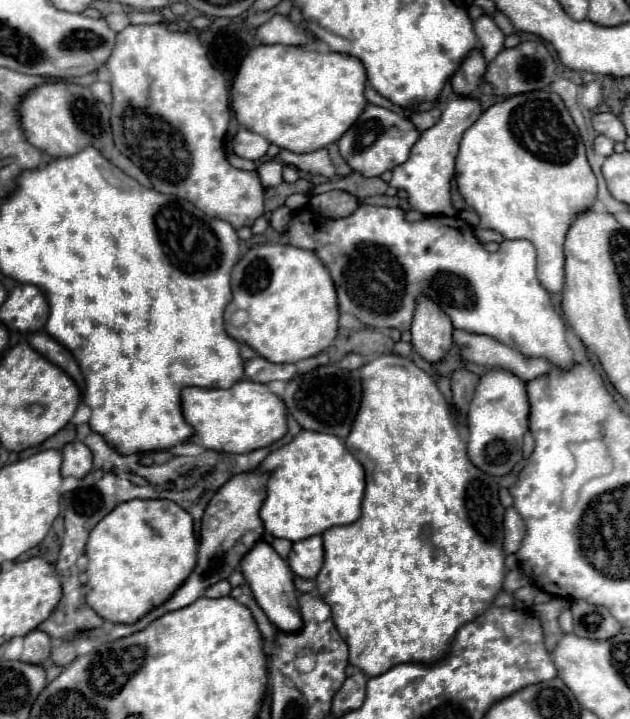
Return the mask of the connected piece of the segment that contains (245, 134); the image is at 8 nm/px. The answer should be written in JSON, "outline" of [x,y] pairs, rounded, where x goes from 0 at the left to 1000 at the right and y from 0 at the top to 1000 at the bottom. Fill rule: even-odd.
{"outline":[[[381,178],[371,192],[371,214],[378,214],[381,220],[390,220],[390,223],[400,223],[400,225],[419,220],[425,203],[429,200],[416,189],[410,189],[397,181],[387,181],[387,178]]]}

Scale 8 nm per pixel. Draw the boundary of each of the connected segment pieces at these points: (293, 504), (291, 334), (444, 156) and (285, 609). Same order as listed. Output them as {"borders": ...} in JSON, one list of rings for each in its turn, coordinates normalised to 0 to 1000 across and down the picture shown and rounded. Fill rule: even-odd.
{"borders":[[[[479,598],[460,618],[429,629],[410,654],[425,659],[422,695],[413,707],[413,720],[419,737],[438,748],[470,754],[511,743],[527,732],[559,729],[571,718],[581,673],[575,645],[549,626],[546,615],[527,604]]],[[[410,339],[368,376],[368,417],[356,434],[356,459],[429,503],[476,503],[517,487],[533,470],[537,439],[530,392],[495,348]]],[[[721,131],[717,139],[702,145],[702,161],[695,172],[689,172],[683,181],[673,181],[667,195],[657,200],[651,220],[622,236],[619,259],[644,264],[648,281],[654,284],[657,292],[673,295],[679,300],[724,298],[724,292],[714,284],[714,250],[721,245],[721,223],[727,214],[733,186],[762,164],[762,159],[765,145],[759,136]]],[[[419,751],[406,754],[403,762],[384,776],[381,793],[390,804],[390,809],[397,812],[410,843],[425,854],[429,865],[435,871],[441,871],[441,876],[476,876],[479,860],[476,860],[470,823],[467,823],[467,809],[463,809],[467,798],[454,787],[454,782],[438,771],[438,765],[429,757],[422,757]]]]}

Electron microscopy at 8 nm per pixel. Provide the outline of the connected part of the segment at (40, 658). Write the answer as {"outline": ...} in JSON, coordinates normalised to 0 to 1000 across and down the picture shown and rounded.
{"outline":[[[51,876],[38,885],[38,904],[32,918],[35,921],[73,921],[79,912],[79,901],[83,901],[83,890],[73,879],[67,876]]]}

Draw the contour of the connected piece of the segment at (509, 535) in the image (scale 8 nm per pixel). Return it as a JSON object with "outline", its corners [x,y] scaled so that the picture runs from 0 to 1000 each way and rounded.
{"outline":[[[806,707],[800,715],[800,768],[816,771],[825,762],[832,745],[829,720],[816,707]]]}

